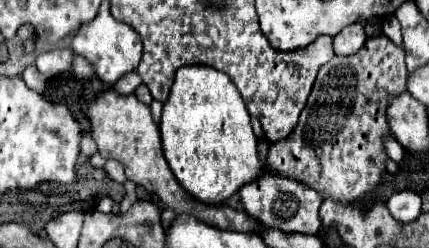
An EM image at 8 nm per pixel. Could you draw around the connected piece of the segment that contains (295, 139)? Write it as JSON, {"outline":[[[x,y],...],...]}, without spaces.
{"outline":[[[386,35],[370,37],[364,47],[348,57],[336,55],[326,65],[320,67],[318,77],[314,81],[312,93],[306,101],[306,107],[300,113],[296,129],[272,143],[268,153],[268,167],[270,171],[280,177],[294,179],[304,183],[306,187],[318,191],[324,199],[334,199],[340,205],[358,203],[368,193],[372,193],[386,175],[386,161],[384,161],[384,141],[390,135],[386,107],[388,101],[402,95],[406,91],[406,51],[402,45],[394,45]]]}

